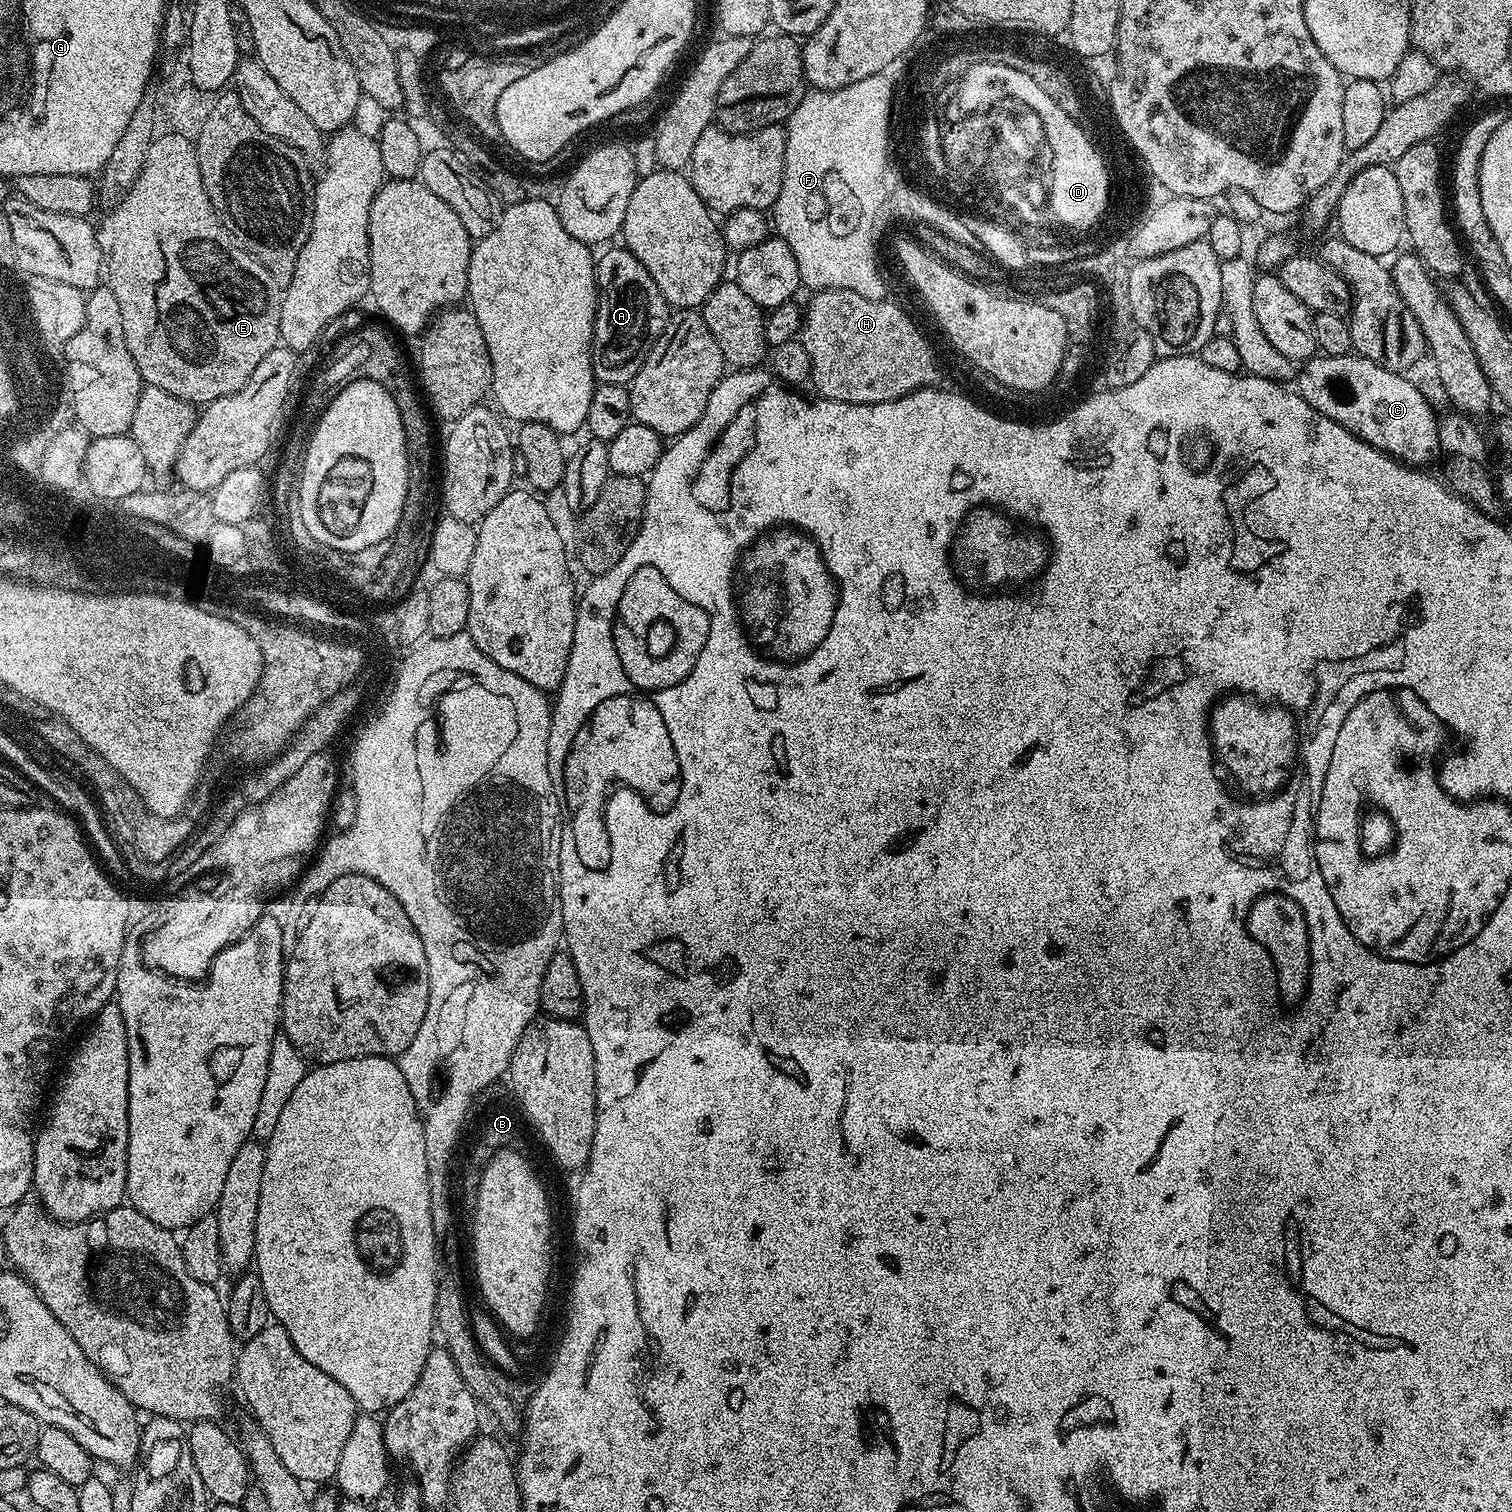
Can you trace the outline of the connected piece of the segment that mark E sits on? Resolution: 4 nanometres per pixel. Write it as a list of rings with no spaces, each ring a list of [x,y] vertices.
[[[178,133],[157,138],[146,152],[141,172],[112,209],[112,237],[106,240],[106,284],[114,290],[114,298],[118,298],[122,334],[126,334],[126,350],[130,350],[130,358],[134,358],[138,366],[141,381],[158,386],[158,390],[166,390],[166,394],[174,394],[174,398],[182,398],[193,406],[203,406],[242,390],[250,374],[254,374],[258,362],[262,362],[262,358],[266,358],[266,354],[280,344],[282,289],[274,282],[274,278],[270,278],[266,266],[259,264],[247,250],[241,248],[239,242],[229,234],[228,227],[220,221],[210,194],[206,194],[193,138]]]

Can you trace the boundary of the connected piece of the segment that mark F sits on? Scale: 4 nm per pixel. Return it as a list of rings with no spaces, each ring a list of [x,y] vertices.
[[[885,79],[865,80],[857,86],[805,91],[802,102],[786,121],[786,158],[782,190],[770,209],[770,220],[779,239],[794,250],[798,274],[805,289],[854,290],[862,298],[885,299],[884,276],[873,253],[874,232],[880,210],[874,206],[874,130],[884,130],[890,87]]]

